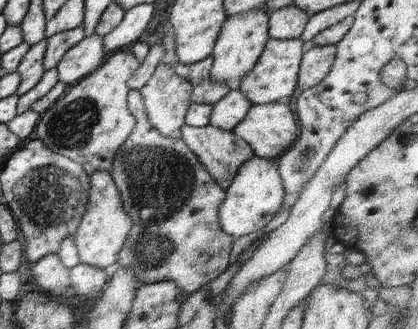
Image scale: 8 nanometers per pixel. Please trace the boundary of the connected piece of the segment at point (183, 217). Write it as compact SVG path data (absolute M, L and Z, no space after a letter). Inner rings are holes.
M130 89L127 105L134 115L136 124L130 136L114 155L110 173L120 191L122 206L130 216L133 228L120 250L116 265L132 269L140 283L171 281L186 294L191 295L202 286L210 284L229 268L228 258L236 238L224 232L218 223L218 211L226 191L181 138L164 136L154 128L149 121L139 89Z

